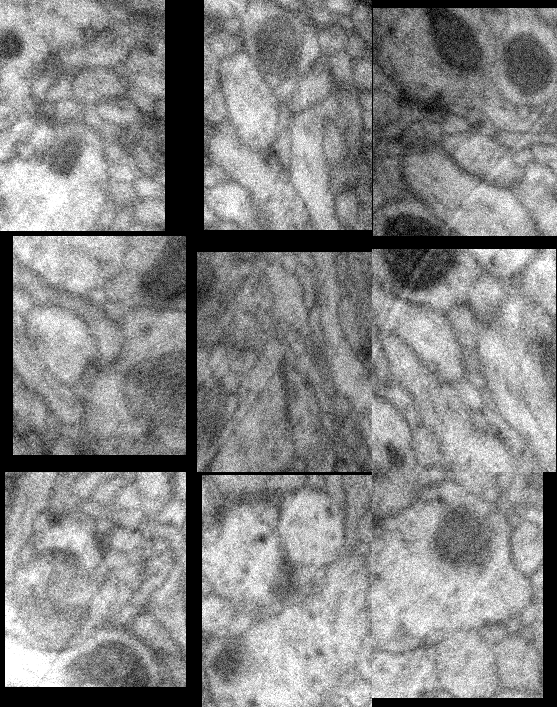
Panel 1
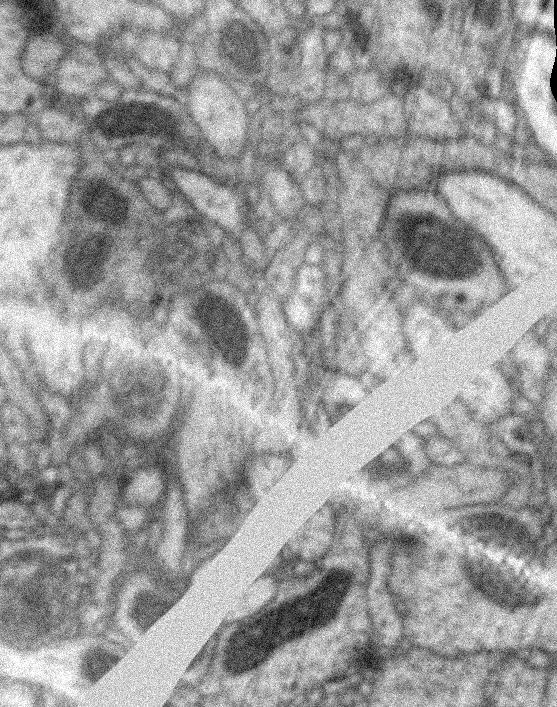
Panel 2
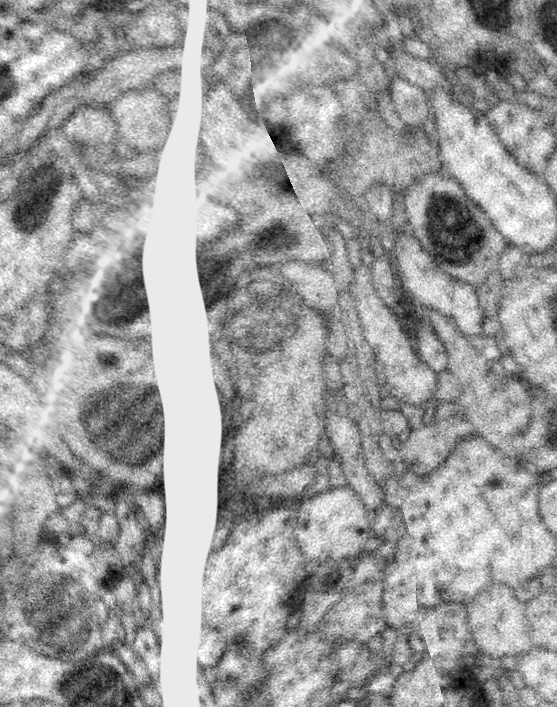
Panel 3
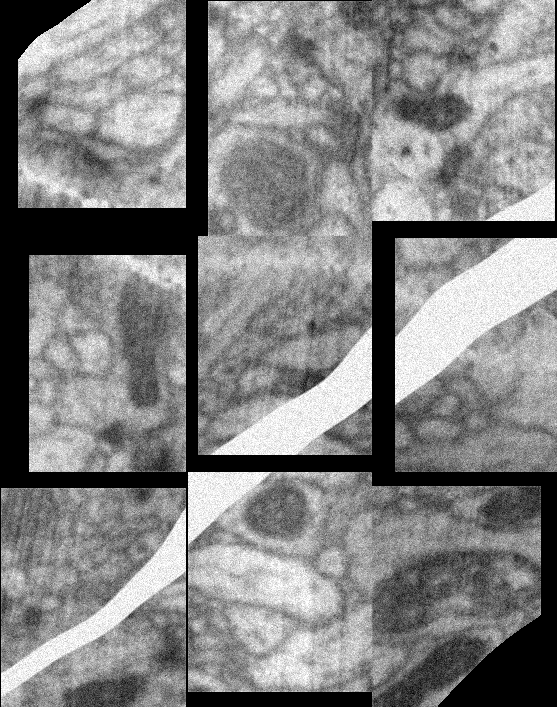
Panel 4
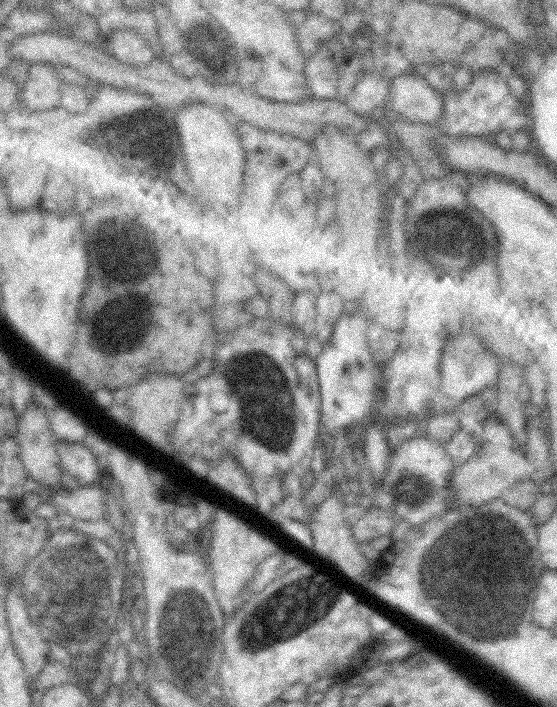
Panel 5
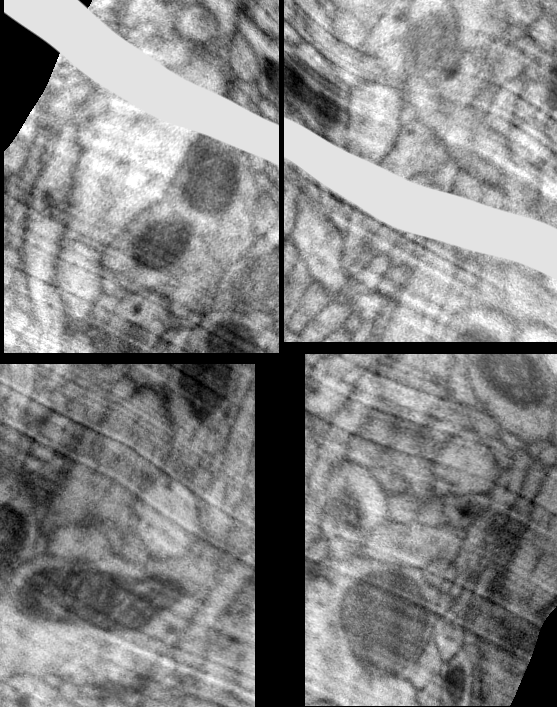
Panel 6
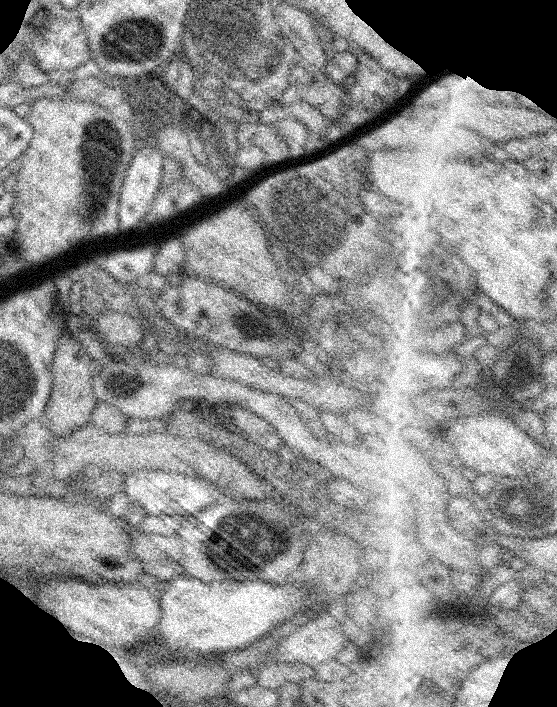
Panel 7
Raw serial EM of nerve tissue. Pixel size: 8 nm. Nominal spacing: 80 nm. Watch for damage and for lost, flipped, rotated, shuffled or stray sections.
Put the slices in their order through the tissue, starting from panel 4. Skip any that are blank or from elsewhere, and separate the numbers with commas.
4, 3, 1, 7, 2, 6, 5

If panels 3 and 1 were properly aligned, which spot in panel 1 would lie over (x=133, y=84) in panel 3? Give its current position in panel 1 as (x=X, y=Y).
(x=142, y=44)

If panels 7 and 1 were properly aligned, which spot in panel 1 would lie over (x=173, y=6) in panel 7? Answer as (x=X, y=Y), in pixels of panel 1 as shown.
(x=71, y=664)

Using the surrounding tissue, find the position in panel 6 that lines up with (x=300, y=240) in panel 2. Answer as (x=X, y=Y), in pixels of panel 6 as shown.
(x=355, y=307)

